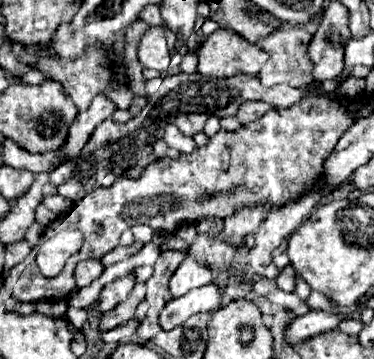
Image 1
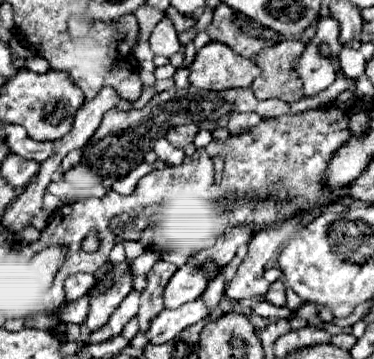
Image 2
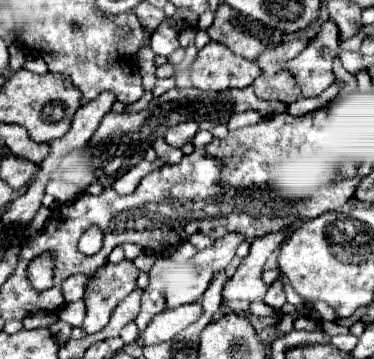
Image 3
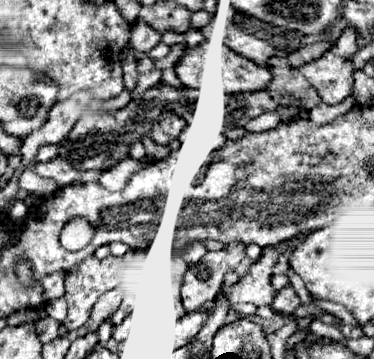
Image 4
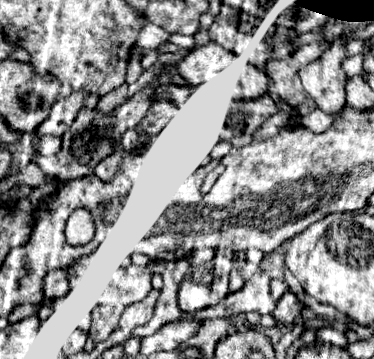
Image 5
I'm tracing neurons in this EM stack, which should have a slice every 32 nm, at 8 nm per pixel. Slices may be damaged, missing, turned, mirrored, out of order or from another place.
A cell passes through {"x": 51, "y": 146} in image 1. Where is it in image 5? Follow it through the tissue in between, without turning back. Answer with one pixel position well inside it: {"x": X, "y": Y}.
{"x": 25, "y": 99}

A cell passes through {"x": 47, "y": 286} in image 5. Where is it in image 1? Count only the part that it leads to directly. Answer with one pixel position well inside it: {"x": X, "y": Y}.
{"x": 85, "y": 274}

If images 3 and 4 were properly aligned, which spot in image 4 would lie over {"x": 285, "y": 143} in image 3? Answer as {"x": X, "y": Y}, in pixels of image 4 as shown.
{"x": 307, "y": 149}

